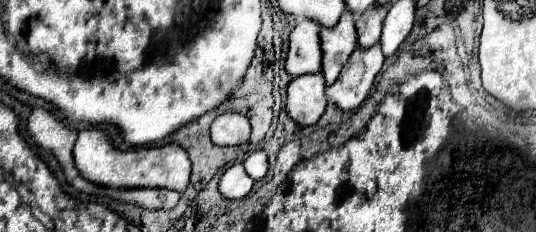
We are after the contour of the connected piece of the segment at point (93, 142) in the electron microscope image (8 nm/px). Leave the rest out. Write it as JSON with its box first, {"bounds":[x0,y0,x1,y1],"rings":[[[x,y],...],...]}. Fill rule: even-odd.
{"bounds":[74,130,190,192],"rings":[[[84,130],[78,134],[74,144],[74,166],[80,176],[92,184],[108,186],[108,188],[168,188],[176,192],[184,192],[190,178],[190,162],[188,154],[178,144],[166,144],[158,148],[142,148],[138,152],[128,150],[120,152],[112,148],[108,136],[102,130]]]}

